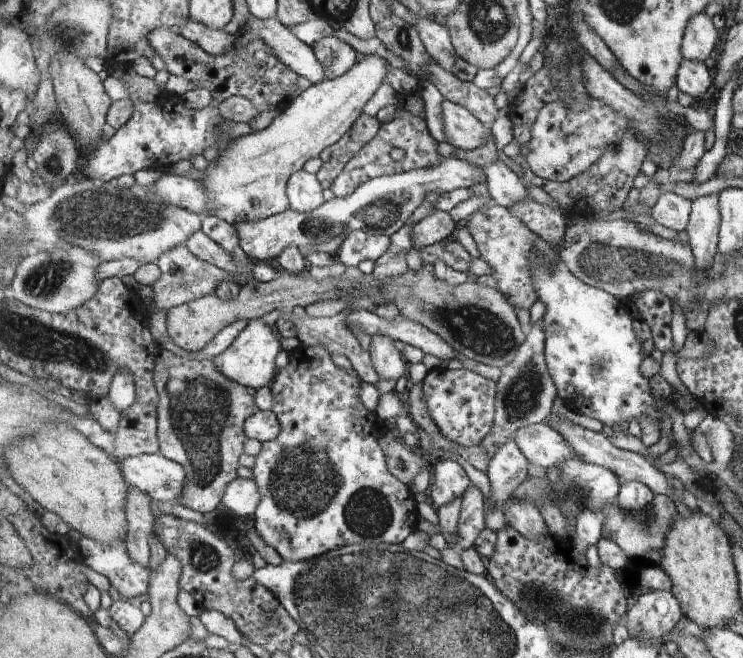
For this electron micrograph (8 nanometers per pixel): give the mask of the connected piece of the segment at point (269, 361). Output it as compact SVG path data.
M257 317L249 320L245 330L239 334L235 342L214 361L225 376L242 385L260 389L271 384L279 373L275 362L281 350L281 336L276 332L275 327L267 326L263 318Z

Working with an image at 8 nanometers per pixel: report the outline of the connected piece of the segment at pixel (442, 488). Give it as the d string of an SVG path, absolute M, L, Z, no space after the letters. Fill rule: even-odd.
M449 458L433 461L433 472L428 498L436 509L461 497L471 484L461 463Z

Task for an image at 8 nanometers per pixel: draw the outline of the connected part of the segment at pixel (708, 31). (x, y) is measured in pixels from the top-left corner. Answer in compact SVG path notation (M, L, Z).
M705 11L692 16L688 22L682 53L685 59L703 61L713 55L719 42L719 30Z

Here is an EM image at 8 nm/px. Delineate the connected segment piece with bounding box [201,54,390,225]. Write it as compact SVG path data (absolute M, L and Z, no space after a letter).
M365 55L343 76L336 79L325 79L311 85L292 102L289 108L277 115L268 127L233 139L230 147L219 155L217 162L209 164L205 169L206 177L201 180L210 195L208 202L210 214L235 225L239 221L271 218L288 209L290 207L289 179L297 171L303 170L303 166L311 158L319 157L325 149L339 142L351 130L356 124L356 120L363 114L363 108L367 106L367 102L375 96L375 92L386 80L389 65L387 60L381 56Z

